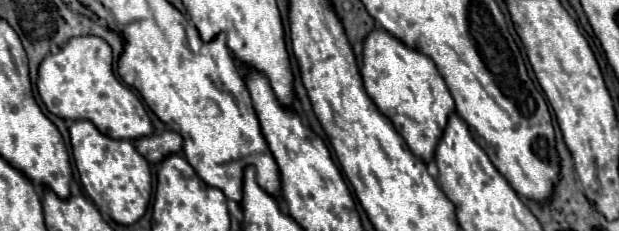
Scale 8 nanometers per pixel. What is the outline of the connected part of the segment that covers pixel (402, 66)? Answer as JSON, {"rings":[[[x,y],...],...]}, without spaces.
{"rings":[[[374,28],[364,42],[360,74],[368,96],[374,100],[378,110],[390,118],[412,154],[424,162],[432,160],[448,116],[454,112],[454,100],[438,74],[436,64],[422,52],[408,48],[390,32]]]}

